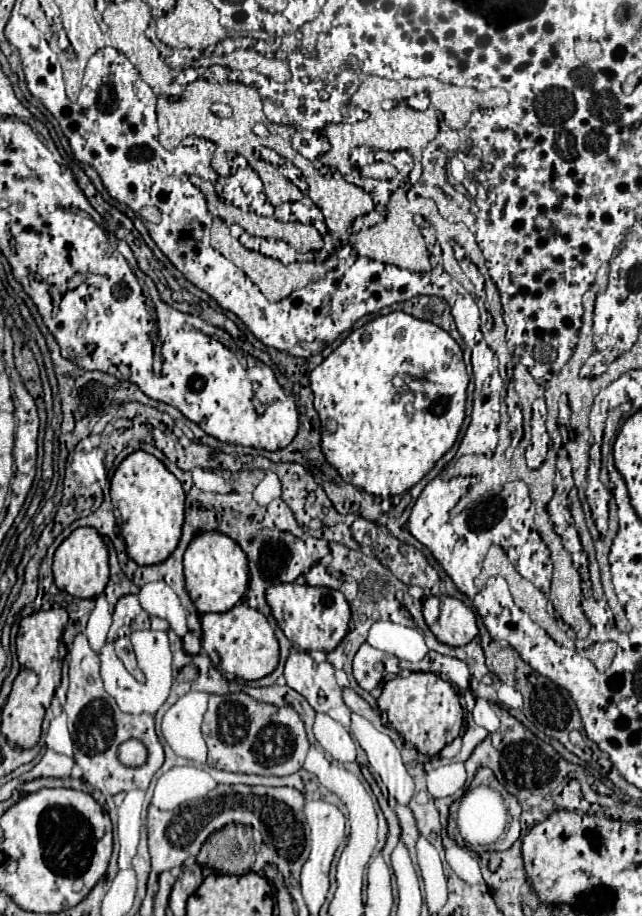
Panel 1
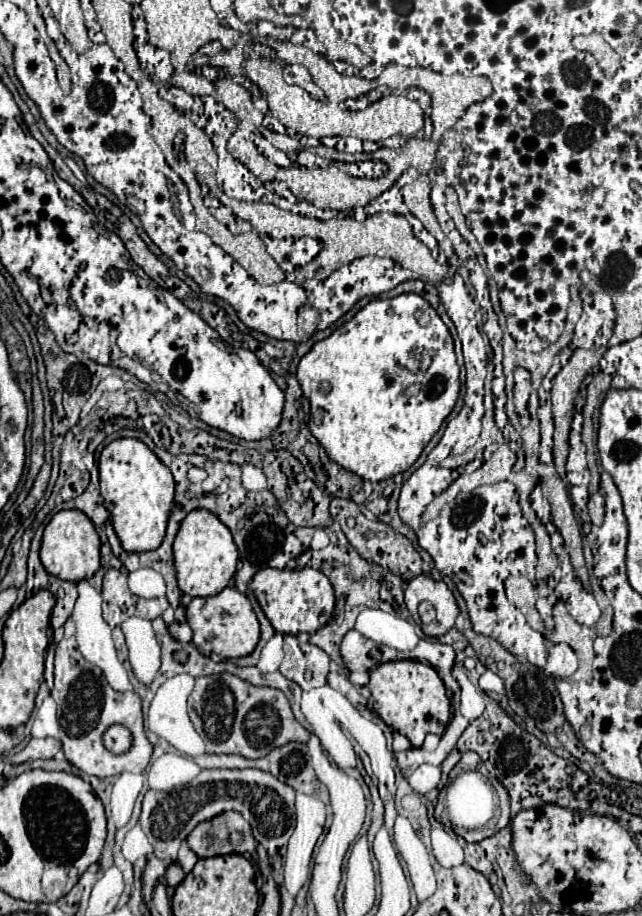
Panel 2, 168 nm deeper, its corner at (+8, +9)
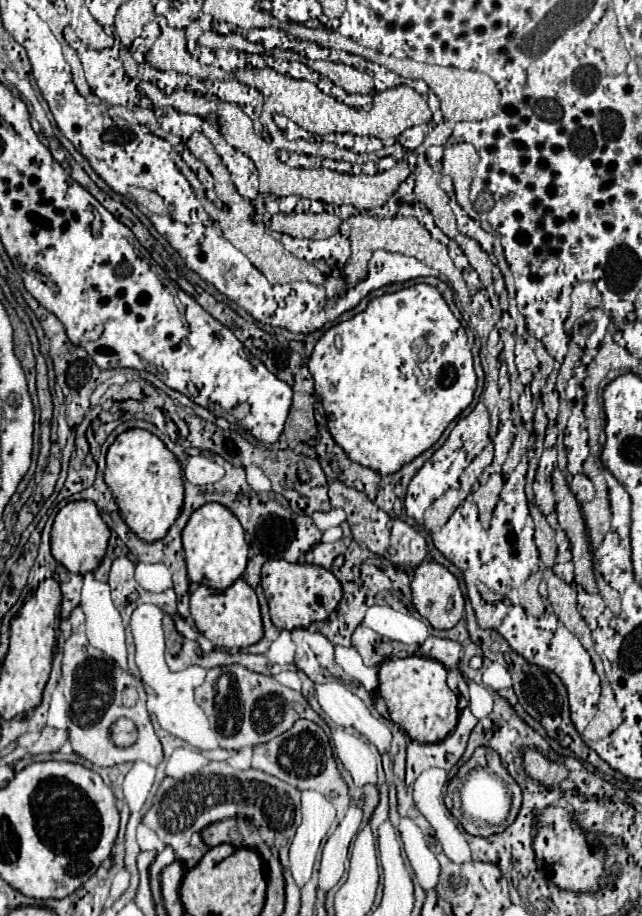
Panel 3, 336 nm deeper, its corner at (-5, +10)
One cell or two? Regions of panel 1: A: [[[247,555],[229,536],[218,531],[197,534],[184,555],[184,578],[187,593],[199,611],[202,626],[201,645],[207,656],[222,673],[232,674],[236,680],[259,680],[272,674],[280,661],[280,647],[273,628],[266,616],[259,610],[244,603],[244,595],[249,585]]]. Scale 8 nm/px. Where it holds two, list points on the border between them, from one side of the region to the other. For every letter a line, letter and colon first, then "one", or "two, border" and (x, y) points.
A: two, border (242, 600), (239, 600), (226, 611), (208, 612), (200, 615)

